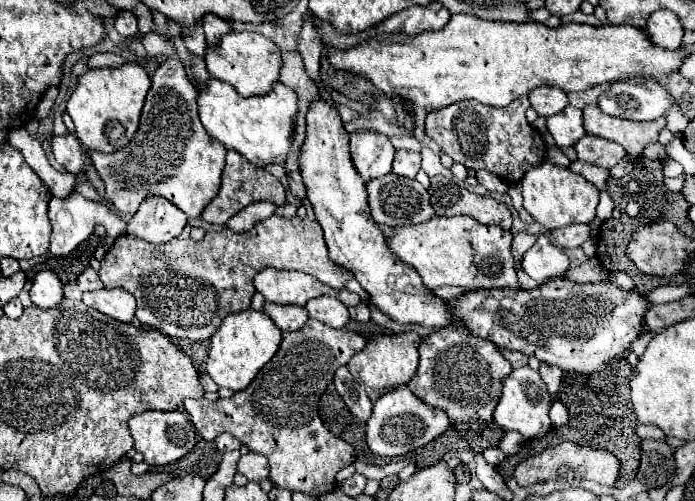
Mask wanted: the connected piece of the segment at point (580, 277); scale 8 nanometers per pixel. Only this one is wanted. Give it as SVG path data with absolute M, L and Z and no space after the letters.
M592 258L576 268L570 268L566 272L566 280L576 284L598 284L602 280L608 280L608 270L596 258Z

